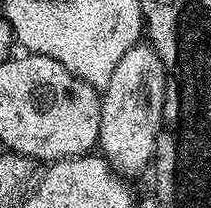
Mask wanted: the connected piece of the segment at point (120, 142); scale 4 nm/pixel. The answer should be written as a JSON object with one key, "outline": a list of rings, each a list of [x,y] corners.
{"outline":[[[139,41],[117,63],[113,77],[107,82],[101,95],[101,129],[98,150],[120,176],[139,175],[152,166],[155,146],[165,122],[163,106],[167,96],[169,72],[155,48]]]}

